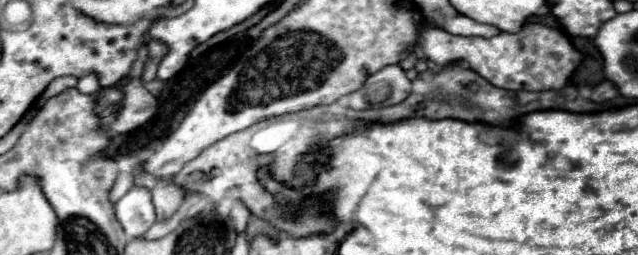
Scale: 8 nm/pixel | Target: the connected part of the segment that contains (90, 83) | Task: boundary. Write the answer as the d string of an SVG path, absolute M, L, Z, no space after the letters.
M89 73L87 77L81 77L81 79L79 79L77 87L79 87L79 91L83 91L83 93L97 91L97 89L99 89L99 79L97 79L95 73Z

